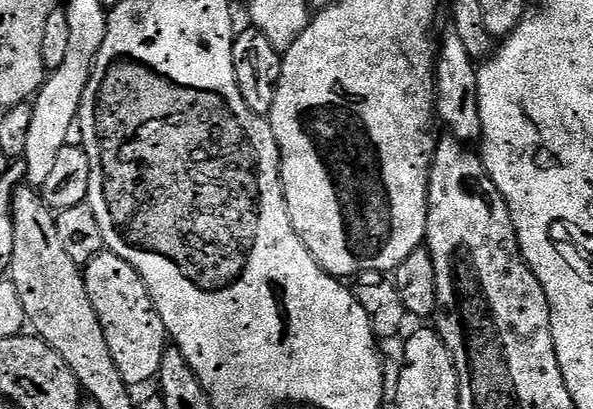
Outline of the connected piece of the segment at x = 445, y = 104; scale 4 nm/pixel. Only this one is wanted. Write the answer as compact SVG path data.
M445 29L444 35L438 38L436 55L436 109L435 117L444 121L444 126L451 137L465 144L479 143L482 132L482 116L478 108L478 66L472 61L470 52L457 36L456 31Z

